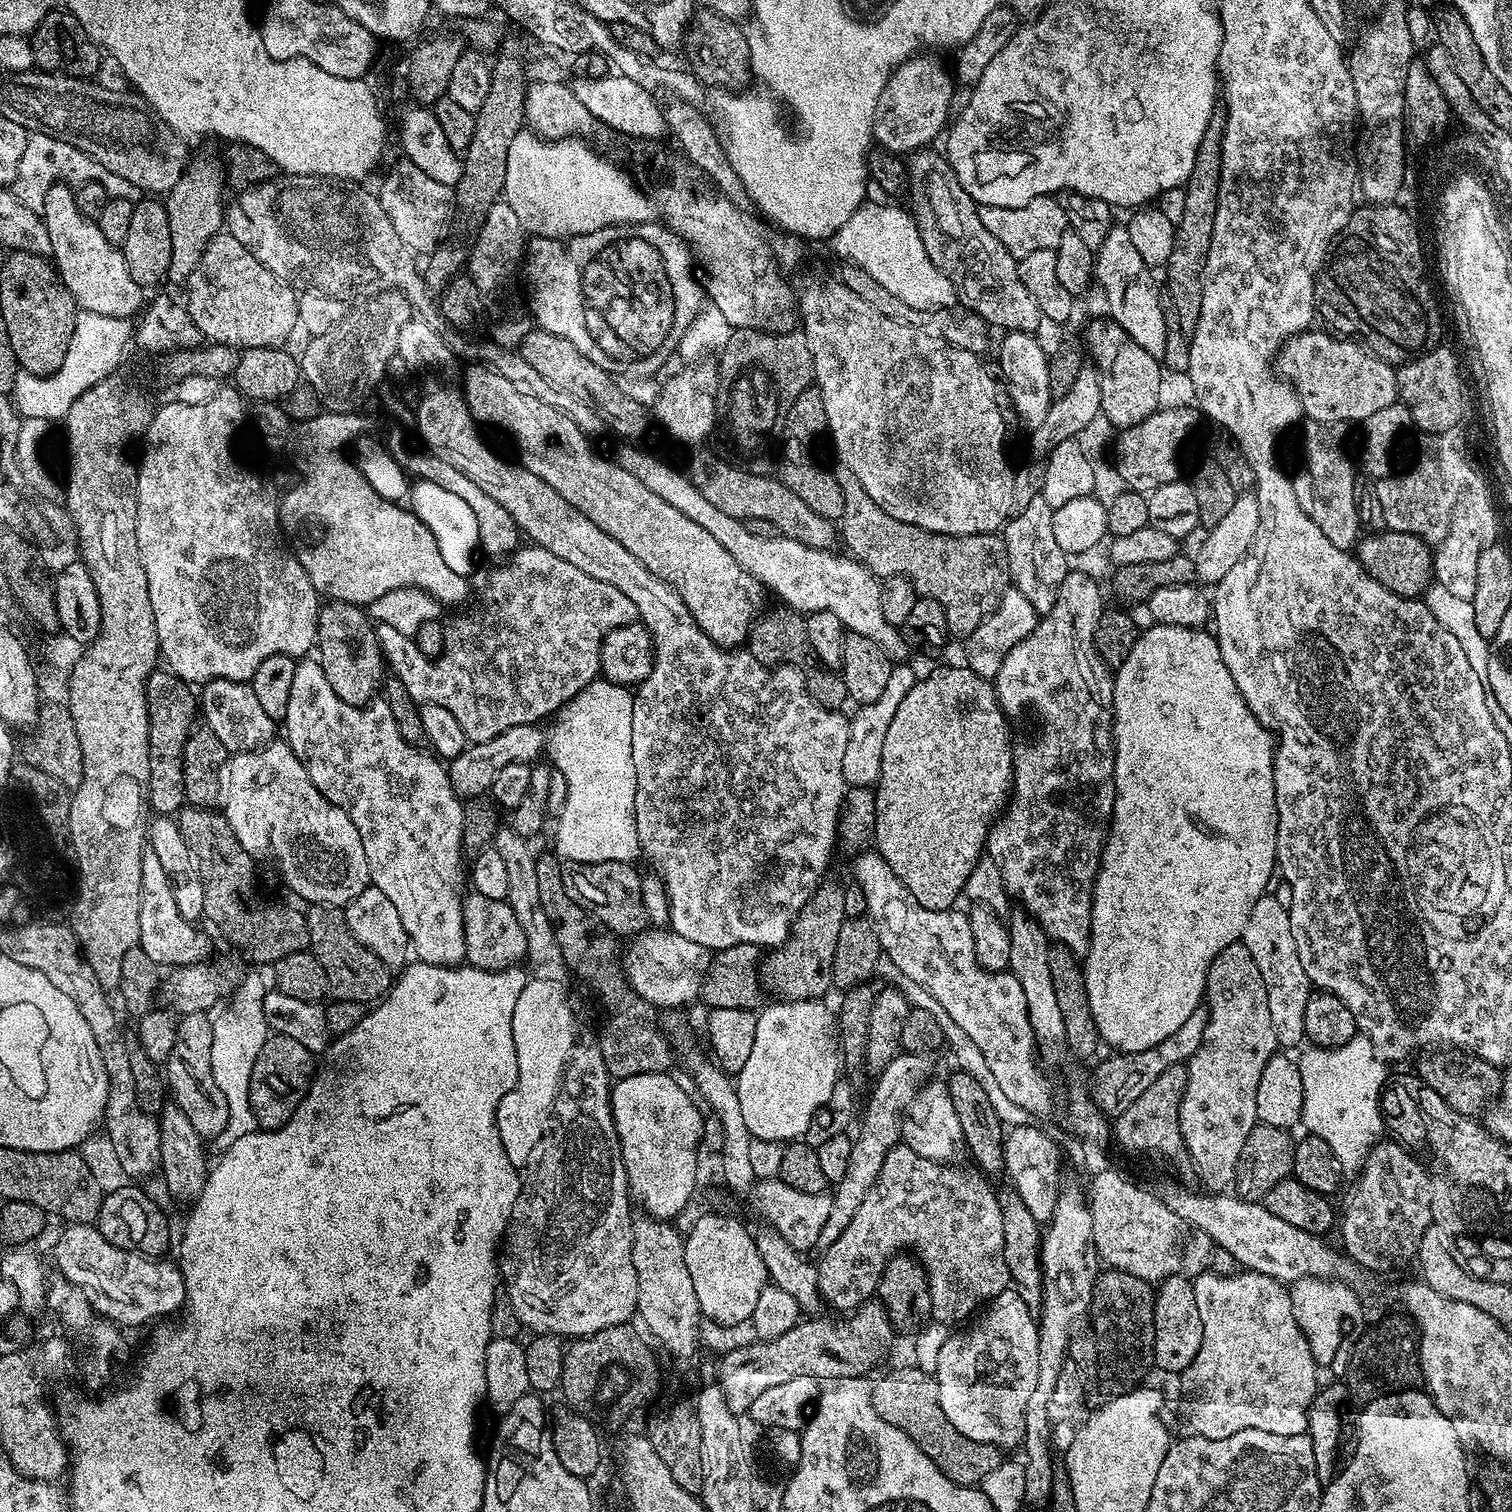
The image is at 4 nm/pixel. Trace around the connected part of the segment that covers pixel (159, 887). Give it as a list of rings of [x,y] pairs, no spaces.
[[[145,850],[142,854],[142,884],[138,906],[138,930],[140,931],[138,947],[146,950],[146,954],[157,966],[203,964],[210,956],[208,940],[196,927],[193,921],[186,920],[178,914],[172,883],[166,878],[166,872],[162,870],[158,854]]]

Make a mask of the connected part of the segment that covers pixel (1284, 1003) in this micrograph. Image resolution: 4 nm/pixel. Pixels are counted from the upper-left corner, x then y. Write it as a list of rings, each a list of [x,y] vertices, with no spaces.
[[[1272,894],[1258,898],[1254,910],[1250,910],[1242,942],[1246,950],[1250,950],[1250,958],[1254,958],[1258,965],[1262,982],[1266,982],[1266,1002],[1270,1002],[1270,1022],[1274,1022],[1277,1045],[1284,1050],[1299,1049],[1306,1040],[1306,1002],[1310,985],[1298,958],[1298,946],[1290,930],[1290,914],[1285,901],[1275,900]]]

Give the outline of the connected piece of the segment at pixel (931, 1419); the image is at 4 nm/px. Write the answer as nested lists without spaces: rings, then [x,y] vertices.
[[[918,1367],[896,1368],[888,1372],[880,1381],[872,1384],[872,1405],[882,1418],[882,1422],[890,1422],[890,1426],[898,1426],[911,1440],[950,1478],[955,1484],[965,1486],[979,1485],[986,1474],[998,1470],[1006,1456],[999,1448],[986,1442],[974,1442],[966,1438],[966,1434],[958,1434],[954,1426],[942,1414],[942,1406],[938,1402],[938,1386],[936,1377],[930,1373],[923,1373]]]

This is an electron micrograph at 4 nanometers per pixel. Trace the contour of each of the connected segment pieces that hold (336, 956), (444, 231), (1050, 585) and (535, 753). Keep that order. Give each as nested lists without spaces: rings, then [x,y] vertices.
[[[312,906],[307,909],[306,915],[308,917],[308,948],[326,972],[331,999],[350,999],[351,1002],[358,1002],[365,1006],[379,1001],[392,987],[394,983],[393,973],[373,952],[366,950],[366,946],[358,943],[354,938],[354,934],[350,934],[350,930],[344,921],[343,911],[336,906]]]
[[[407,158],[401,159],[401,164],[396,164],[388,172],[388,177],[381,182],[378,187],[378,195],[382,210],[386,210],[386,218],[390,218],[390,223],[394,225],[394,230],[398,238],[407,248],[411,248],[413,253],[431,254],[440,245],[441,240],[448,234],[448,225],[452,223],[452,213],[454,211],[454,188],[451,184],[443,184],[434,178],[429,178],[423,170],[418,170]]]
[[[1040,494],[1034,495],[1024,509],[1017,511],[1002,529],[1006,554],[1008,555],[1008,575],[1011,587],[1022,590],[1022,594],[1034,606],[1038,614],[1048,612],[1058,599],[1058,586],[1070,570],[1070,556],[1063,552],[1054,540],[1053,509]]]
[[[539,723],[510,726],[510,730],[502,730],[498,738],[490,738],[486,742],[469,743],[468,747],[457,756],[447,761],[448,777],[452,789],[461,798],[480,798],[491,793],[494,777],[498,770],[511,764],[531,765],[541,759],[546,748],[546,732]]]

